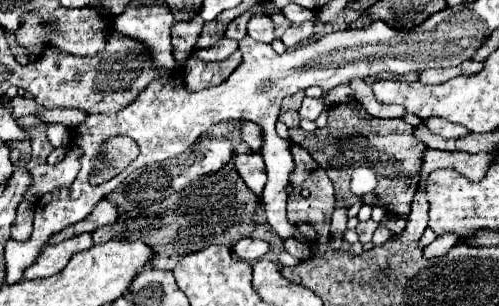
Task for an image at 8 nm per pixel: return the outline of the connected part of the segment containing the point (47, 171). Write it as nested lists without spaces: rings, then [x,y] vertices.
[[[68,144],[66,158],[60,164],[51,166],[44,163],[30,169],[32,184],[24,192],[24,198],[30,202],[36,202],[40,196],[56,188],[70,186],[80,170],[80,156],[82,156],[82,148],[78,148],[76,144]]]

